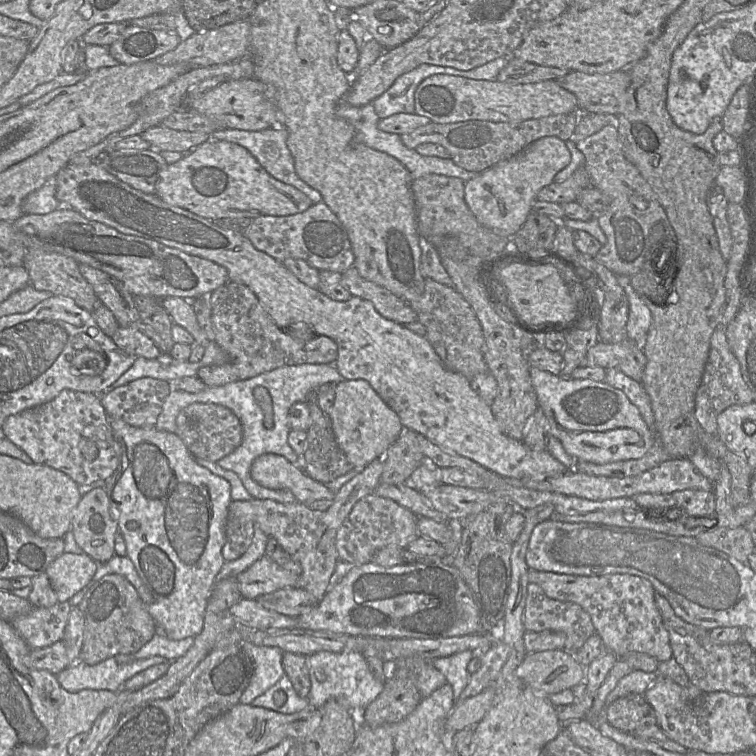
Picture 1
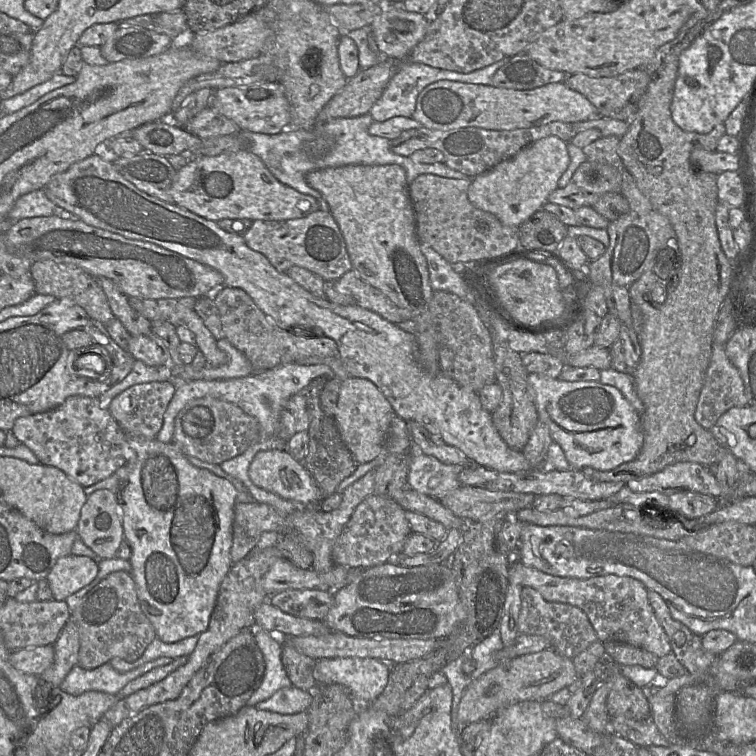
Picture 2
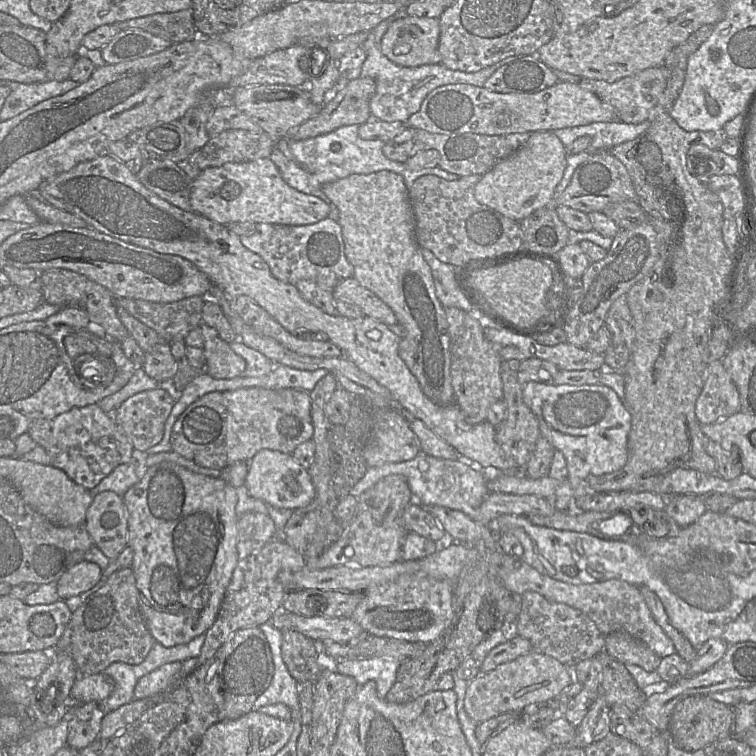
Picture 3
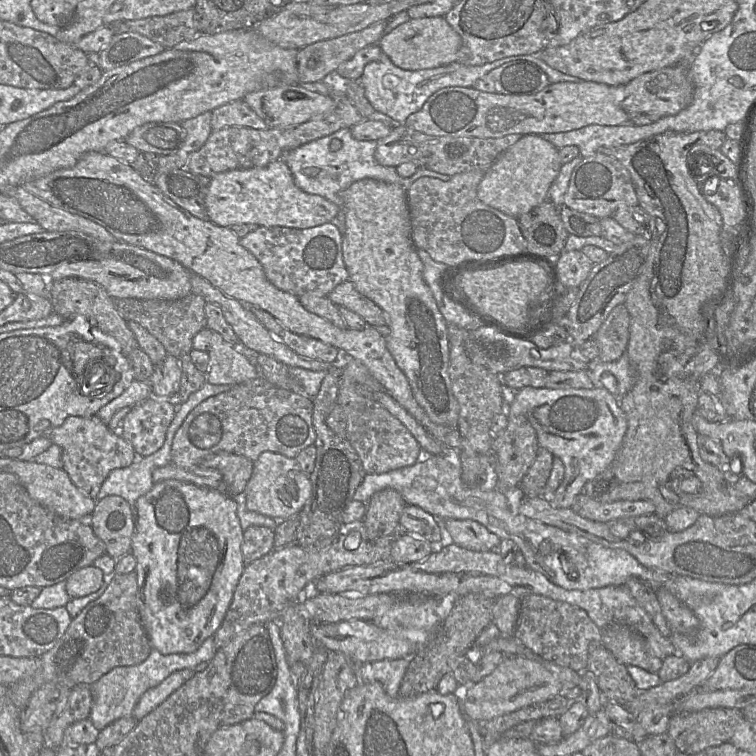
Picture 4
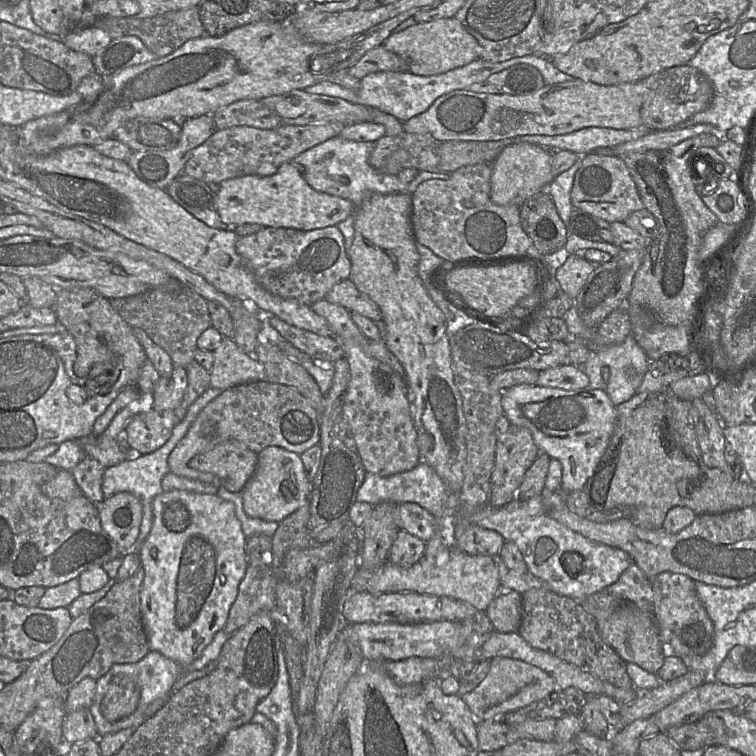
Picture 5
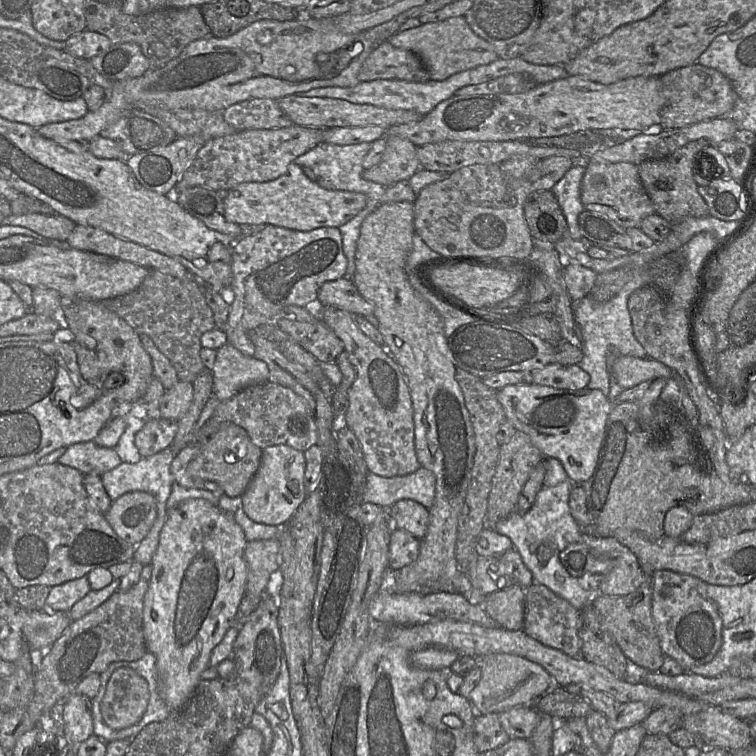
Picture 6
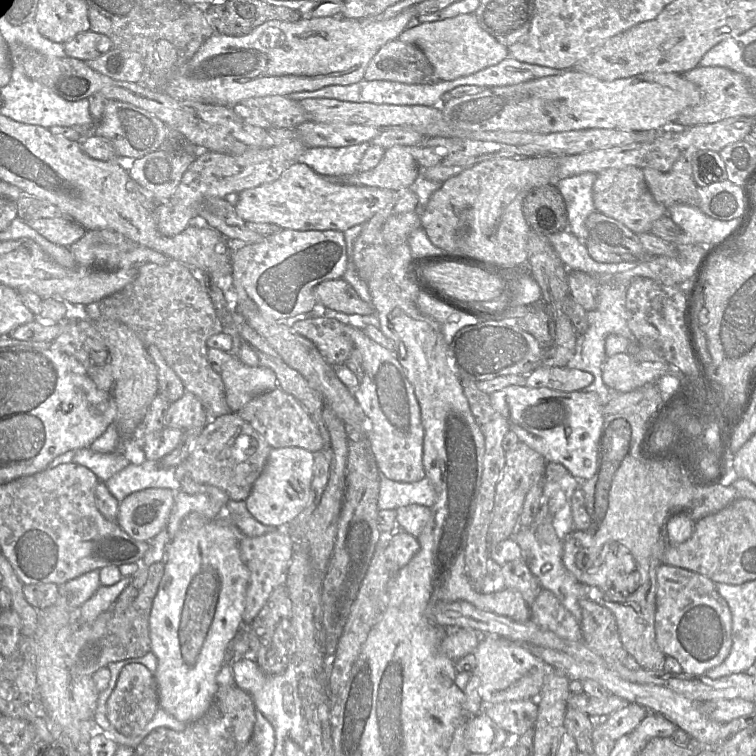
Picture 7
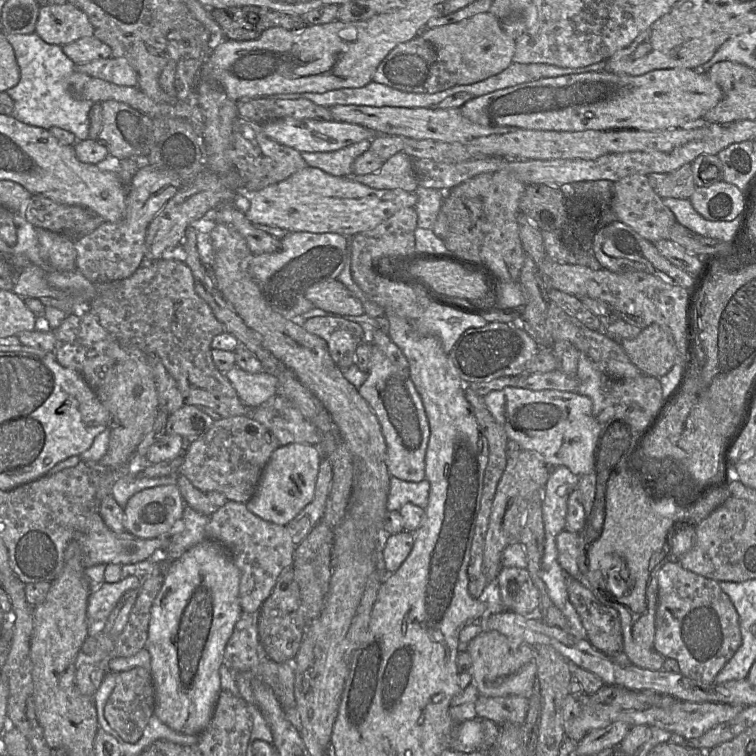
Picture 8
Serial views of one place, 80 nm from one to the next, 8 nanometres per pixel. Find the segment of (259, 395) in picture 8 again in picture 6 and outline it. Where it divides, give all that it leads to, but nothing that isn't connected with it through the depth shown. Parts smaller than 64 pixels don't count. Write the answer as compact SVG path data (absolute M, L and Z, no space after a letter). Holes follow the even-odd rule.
M230 343L216 350L211 374L213 393L221 402L247 386L268 382L269 379L269 369L263 361L244 355Z

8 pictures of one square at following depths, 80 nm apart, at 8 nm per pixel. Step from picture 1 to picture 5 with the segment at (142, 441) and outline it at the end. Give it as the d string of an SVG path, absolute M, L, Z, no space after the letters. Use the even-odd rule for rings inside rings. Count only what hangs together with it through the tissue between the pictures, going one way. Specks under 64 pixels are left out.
M177 489L163 491L153 499L152 510L151 530L138 551L145 572L140 590L143 628L151 651L157 651L189 669L227 621L248 566L245 553L247 537L236 516L234 504L218 494Z

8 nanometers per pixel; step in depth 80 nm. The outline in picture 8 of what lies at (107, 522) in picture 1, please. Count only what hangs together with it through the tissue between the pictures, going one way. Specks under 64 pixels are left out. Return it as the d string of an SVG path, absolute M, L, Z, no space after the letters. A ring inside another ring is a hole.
M177 484L142 490L123 508L125 530L139 538L163 537L181 519L185 505Z

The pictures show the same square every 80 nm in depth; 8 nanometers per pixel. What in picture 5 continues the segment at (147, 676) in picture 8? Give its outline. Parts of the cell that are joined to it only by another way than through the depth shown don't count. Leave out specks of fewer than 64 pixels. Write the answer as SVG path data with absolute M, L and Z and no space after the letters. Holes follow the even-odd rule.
M119 674L110 682L101 703L101 713L108 721L120 720L136 710L139 698L140 686L132 678Z

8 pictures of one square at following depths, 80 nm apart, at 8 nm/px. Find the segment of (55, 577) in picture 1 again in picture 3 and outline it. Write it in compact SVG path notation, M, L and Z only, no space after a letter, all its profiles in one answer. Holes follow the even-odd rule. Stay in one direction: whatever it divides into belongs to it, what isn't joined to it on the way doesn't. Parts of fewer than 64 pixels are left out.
M85 559L73 565L57 580L60 600L79 595L93 588L100 580L102 570L98 564Z

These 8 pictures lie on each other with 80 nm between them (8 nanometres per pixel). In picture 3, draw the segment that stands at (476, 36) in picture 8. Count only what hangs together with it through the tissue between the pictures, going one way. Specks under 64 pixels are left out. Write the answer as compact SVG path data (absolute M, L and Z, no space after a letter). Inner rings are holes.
M405 14L389 24L381 39L380 50L399 66L441 64L439 37L438 18Z

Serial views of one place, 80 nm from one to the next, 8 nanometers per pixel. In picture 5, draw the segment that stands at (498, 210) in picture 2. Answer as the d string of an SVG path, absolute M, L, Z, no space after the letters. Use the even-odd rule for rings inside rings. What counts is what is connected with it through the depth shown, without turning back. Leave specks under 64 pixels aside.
M516 141L504 148L492 163L490 199L498 206L519 205L535 194L546 191L554 179L552 172L553 151L536 144Z

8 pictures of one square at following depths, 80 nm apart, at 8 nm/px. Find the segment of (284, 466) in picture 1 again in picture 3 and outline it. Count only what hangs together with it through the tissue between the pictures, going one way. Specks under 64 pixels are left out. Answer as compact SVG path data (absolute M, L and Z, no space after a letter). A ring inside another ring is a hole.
M264 449L249 463L245 486L252 497L279 509L296 510L307 506L315 497L315 486L306 468L291 454Z

